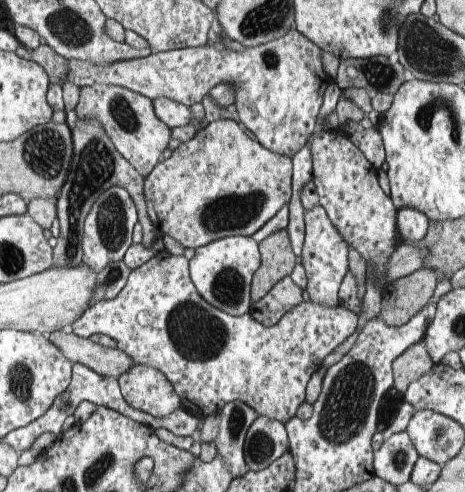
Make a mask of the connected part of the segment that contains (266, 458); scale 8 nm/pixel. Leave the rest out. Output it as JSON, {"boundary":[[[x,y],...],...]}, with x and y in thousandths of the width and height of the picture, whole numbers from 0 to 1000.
{"boundary":[[[555,846],[529,878],[523,919],[540,957],[587,945],[619,915],[622,882],[615,864],[600,854]]]}

